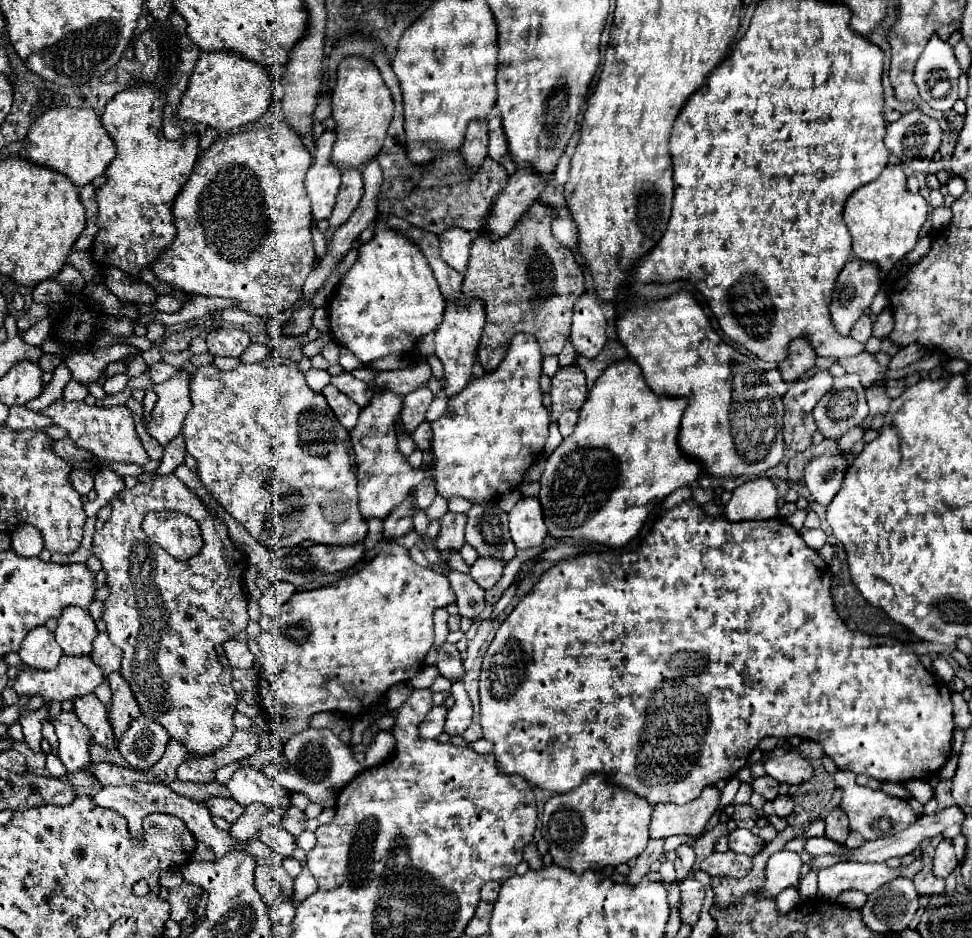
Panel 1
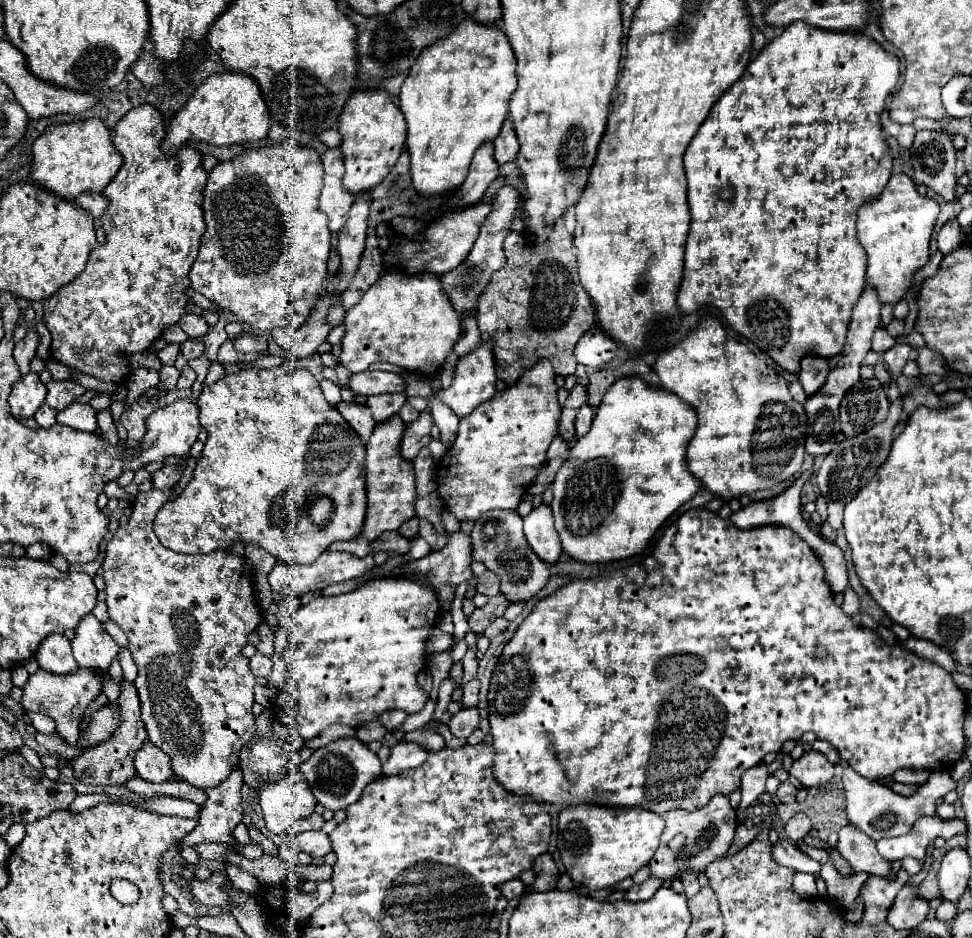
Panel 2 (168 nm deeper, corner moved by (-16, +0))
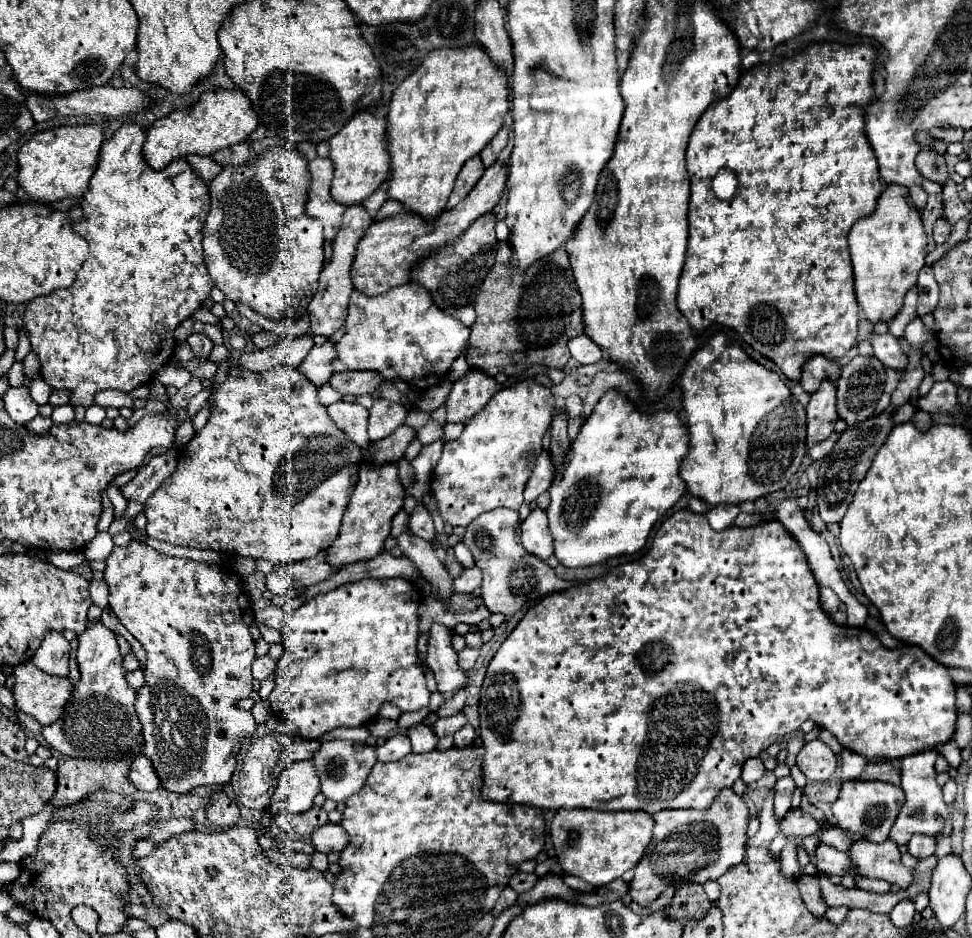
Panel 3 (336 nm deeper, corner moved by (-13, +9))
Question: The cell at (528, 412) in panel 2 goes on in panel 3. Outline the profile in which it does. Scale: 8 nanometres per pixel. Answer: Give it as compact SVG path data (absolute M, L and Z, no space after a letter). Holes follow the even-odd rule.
M521 380L515 386L503 388L497 394L493 394L485 408L465 424L463 434L453 442L445 442L443 456L433 470L431 492L443 522L451 526L469 526L477 516L495 508L519 510L523 504L525 484L535 468L539 452L543 450L541 440L543 434L549 430L551 420L553 420L553 394L549 388L541 386L535 380Z

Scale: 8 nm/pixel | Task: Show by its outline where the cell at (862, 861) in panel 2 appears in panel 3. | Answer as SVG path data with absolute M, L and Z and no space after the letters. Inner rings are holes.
M867 840L853 842L849 856L865 878L881 878L899 888L909 888L913 882L913 870L901 864L901 854L893 840L885 840L883 844L871 844Z

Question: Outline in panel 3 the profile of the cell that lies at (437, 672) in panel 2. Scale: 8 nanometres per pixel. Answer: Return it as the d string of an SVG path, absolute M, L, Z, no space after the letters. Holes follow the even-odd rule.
M425 708L425 710L426 710L427 714L423 714L422 709L419 710L419 711L415 711L415 712L413 711L413 712L403 713L400 716L400 718L397 720L398 727L402 728L402 729L407 729L407 728L412 727L413 725L416 725L416 724L420 723L422 720L424 720L428 716L428 713L430 712L428 708Z

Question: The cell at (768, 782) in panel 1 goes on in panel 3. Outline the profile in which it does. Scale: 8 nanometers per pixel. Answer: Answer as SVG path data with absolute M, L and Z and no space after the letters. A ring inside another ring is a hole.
M791 776L779 778L775 784L775 818L783 820L785 812L791 810L791 796L795 790L795 782Z

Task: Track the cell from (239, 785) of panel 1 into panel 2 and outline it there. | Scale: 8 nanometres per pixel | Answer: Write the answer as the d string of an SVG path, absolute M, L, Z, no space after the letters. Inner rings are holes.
M298 771L274 783L262 783L258 797L266 827L272 833L284 833L298 819L312 815L316 805L316 797Z

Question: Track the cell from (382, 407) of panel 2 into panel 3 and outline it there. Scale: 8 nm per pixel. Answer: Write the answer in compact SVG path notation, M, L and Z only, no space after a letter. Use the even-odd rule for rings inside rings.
M377 398L369 410L369 440L381 440L389 436L405 422L405 418L407 410L401 404Z

